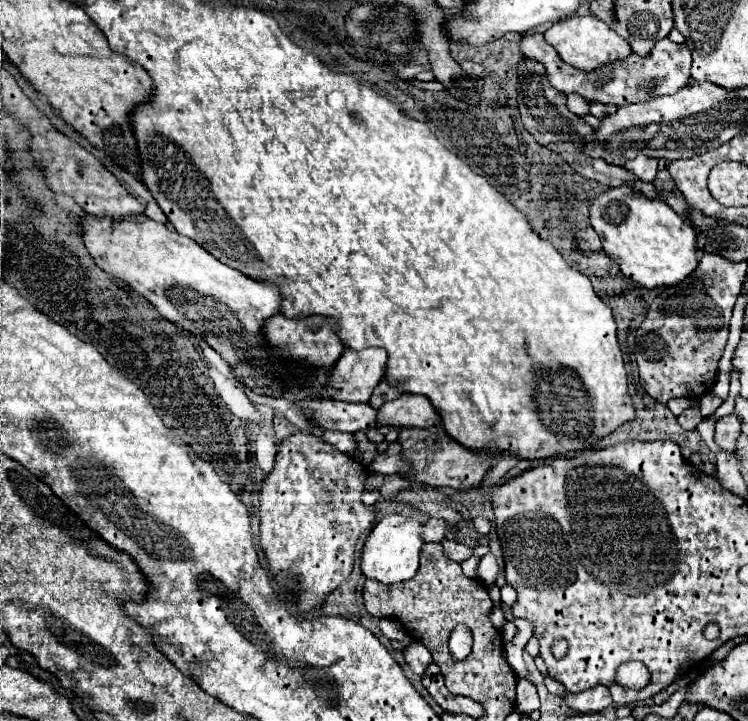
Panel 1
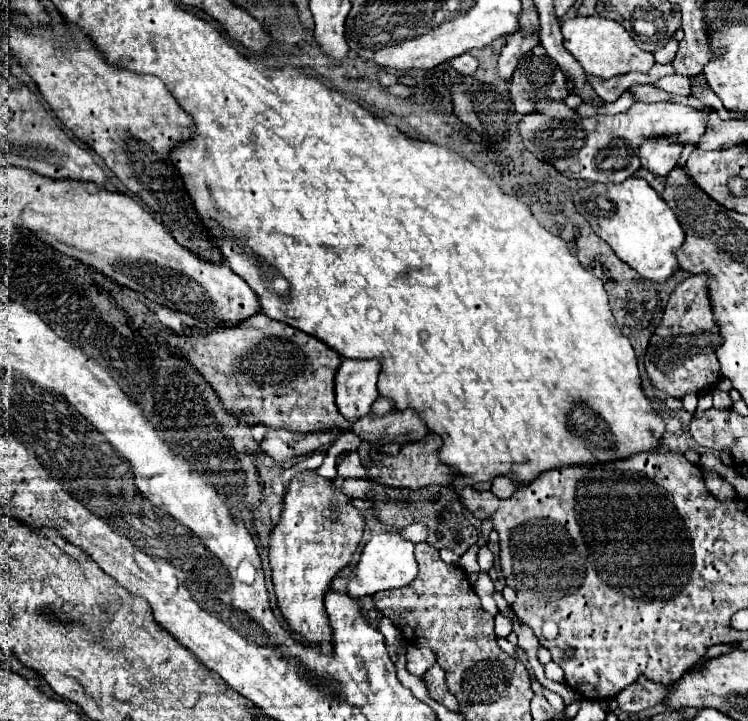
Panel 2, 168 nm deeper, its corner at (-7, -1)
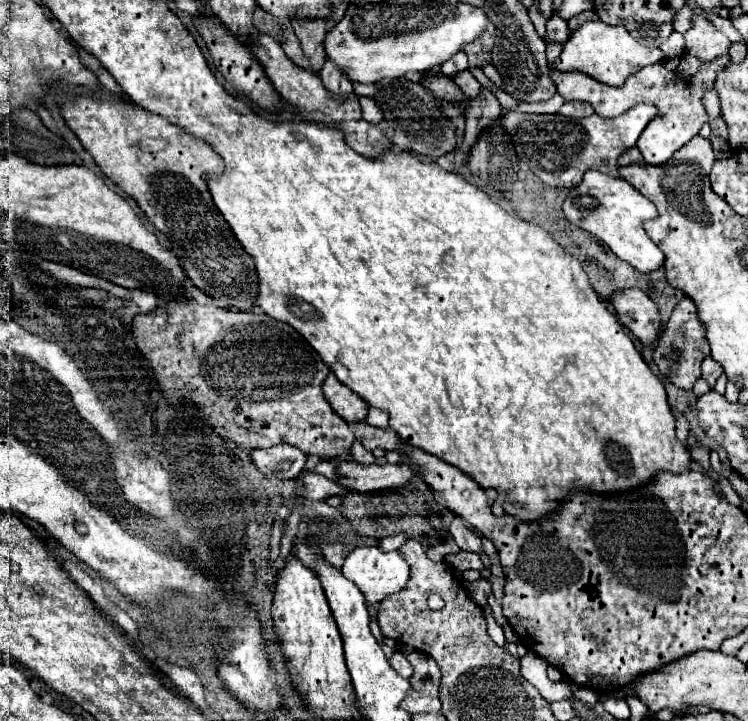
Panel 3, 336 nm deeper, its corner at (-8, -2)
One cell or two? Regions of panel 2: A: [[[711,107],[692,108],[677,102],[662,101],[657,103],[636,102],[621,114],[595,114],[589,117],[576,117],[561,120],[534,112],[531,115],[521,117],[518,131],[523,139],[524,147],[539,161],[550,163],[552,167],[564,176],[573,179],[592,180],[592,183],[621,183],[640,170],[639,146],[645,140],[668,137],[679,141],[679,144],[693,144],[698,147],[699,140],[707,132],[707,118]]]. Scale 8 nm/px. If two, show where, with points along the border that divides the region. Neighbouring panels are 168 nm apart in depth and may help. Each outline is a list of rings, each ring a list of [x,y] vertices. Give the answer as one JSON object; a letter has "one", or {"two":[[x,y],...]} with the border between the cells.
{"A":"one"}

